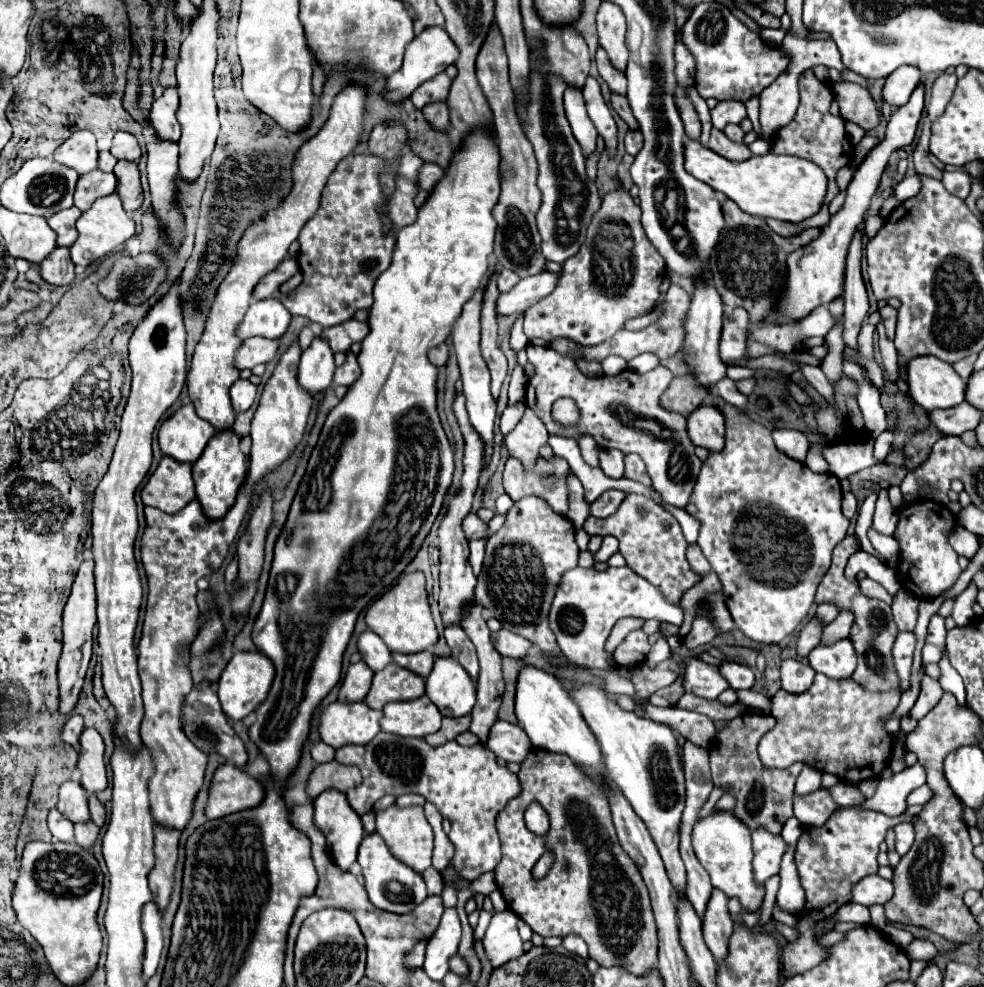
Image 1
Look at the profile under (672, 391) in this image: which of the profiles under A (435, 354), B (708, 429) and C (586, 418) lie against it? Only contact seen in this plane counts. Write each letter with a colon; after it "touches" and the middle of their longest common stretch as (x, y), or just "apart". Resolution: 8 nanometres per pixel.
A: apart
B: touches (694, 411)
C: touches (669, 410)

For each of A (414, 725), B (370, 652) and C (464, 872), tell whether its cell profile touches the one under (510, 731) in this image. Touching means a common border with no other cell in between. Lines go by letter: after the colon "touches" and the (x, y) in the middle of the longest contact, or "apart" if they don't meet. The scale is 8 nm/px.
A: apart
B: apart
C: touches (490, 750)

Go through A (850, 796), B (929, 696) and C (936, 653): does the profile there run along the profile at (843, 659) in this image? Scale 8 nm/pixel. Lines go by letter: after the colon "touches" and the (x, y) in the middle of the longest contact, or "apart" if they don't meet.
A: apart
B: apart
C: apart

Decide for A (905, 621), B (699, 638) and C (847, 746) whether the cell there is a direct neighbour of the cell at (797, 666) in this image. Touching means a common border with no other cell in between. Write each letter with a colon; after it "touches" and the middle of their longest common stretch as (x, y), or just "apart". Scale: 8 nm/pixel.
A: apart
B: apart
C: touches (804, 691)

